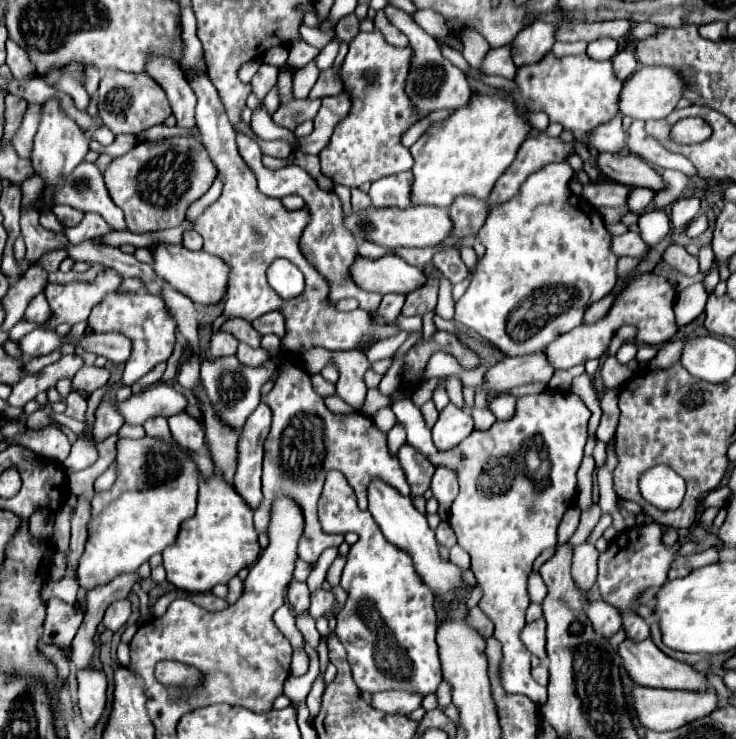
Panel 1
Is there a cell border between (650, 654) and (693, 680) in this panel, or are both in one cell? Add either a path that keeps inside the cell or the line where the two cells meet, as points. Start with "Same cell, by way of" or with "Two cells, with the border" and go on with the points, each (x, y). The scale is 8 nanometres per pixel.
Same cell, by way of (672, 669)

